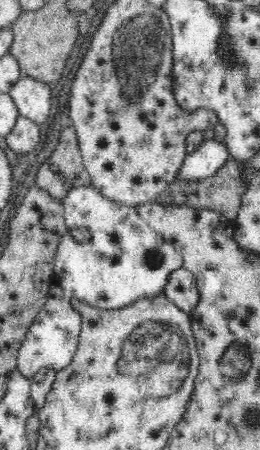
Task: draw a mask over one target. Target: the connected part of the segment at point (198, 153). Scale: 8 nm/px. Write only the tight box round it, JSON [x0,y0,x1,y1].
[175,141,230,181]

